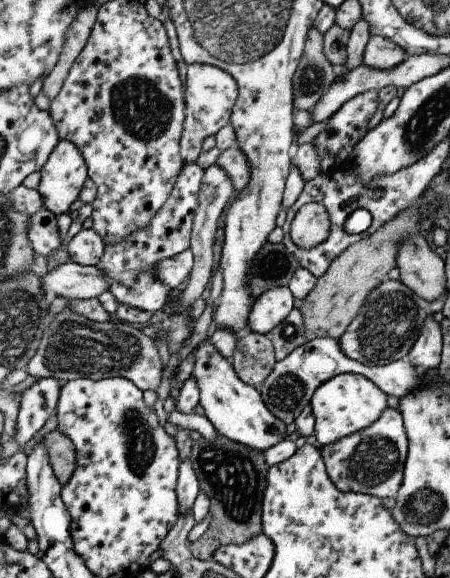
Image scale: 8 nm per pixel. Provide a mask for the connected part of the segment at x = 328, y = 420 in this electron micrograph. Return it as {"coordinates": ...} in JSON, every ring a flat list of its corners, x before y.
{"coordinates":[[339,374,328,379,313,392,309,403,315,420,312,441,322,447,369,427,388,406,387,396,361,374]]}

